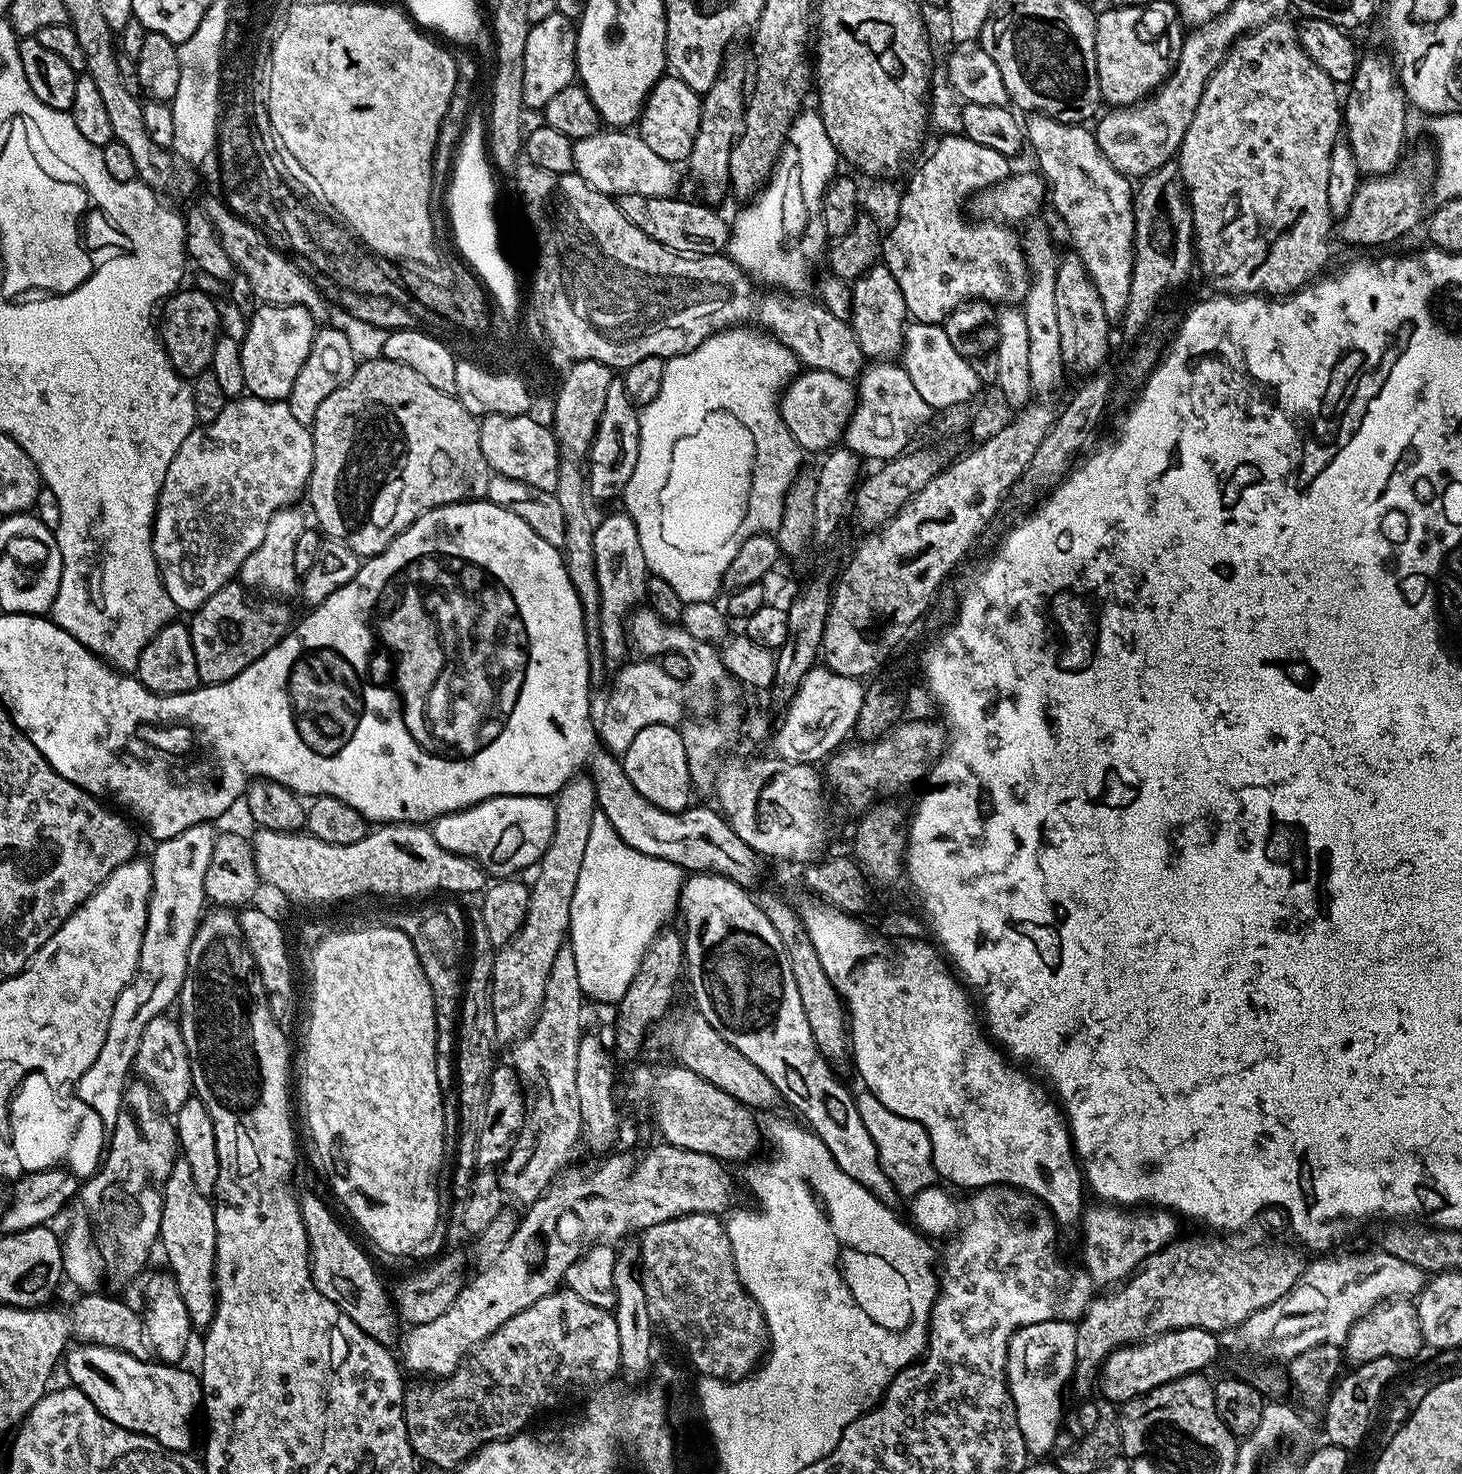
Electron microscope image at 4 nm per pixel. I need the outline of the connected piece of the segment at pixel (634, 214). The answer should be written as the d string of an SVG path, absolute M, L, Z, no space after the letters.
M626 194L619 197L622 214L642 230L654 242L666 246L671 252L695 254L696 256L718 256L728 247L730 224L716 213L715 207L703 202L691 204L681 198L658 198L646 194Z

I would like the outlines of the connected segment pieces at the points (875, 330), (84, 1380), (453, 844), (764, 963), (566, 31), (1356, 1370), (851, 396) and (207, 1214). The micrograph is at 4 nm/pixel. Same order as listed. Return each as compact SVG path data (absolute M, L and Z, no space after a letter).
M877 264L859 279L853 281L851 291L850 323L865 359L874 362L890 362L897 359L903 351L908 307L894 276L883 264Z
M82 1343L67 1349L62 1368L68 1371L74 1387L86 1394L86 1398L90 1398L110 1422L148 1436L163 1448L175 1452L191 1449L192 1419L202 1408L200 1377L188 1374L174 1364L139 1360L113 1348Z
M495 796L493 800L483 800L482 803L471 804L460 812L438 817L431 821L430 831L442 850L450 850L476 861L489 877L512 878L531 864L532 867L539 865L554 834L555 813L556 805L547 796Z
M697 872L689 875L680 888L679 911L684 912L684 963L686 980L692 983L692 996L696 999L695 1011L706 1018L735 1050L754 1062L759 1070L770 1078L770 1082L780 1091L780 1099L794 1111L800 1112L799 1119L815 1134L826 1142L826 1150L834 1154L834 1162L854 1182L866 1186L887 1208L895 1209L902 1196L882 1168L878 1148L874 1144L866 1125L859 1113L857 1097L848 1093L848 1088L835 1076L833 1065L825 1060L810 1034L810 1022L806 1022L806 1010L802 1010L802 998L798 995L798 985L794 982L794 970L790 970L790 958L778 930L766 918L759 903L752 900L749 889L738 886L725 876L710 872Z
M558 11L550 14L550 18L542 18L542 22L531 25L526 39L525 62L523 63L522 98L525 109L543 110L550 102L550 98L554 98L554 94L558 94L558 90L562 90L577 79L576 30L577 25L574 23L573 17L564 16Z
M1374 1358L1365 1364L1357 1364L1339 1377L1338 1383L1328 1395L1328 1403L1323 1405L1324 1432L1328 1435L1329 1445L1355 1450L1368 1432L1368 1423L1372 1420L1372 1411L1384 1392L1384 1387L1396 1376L1398 1362L1394 1358Z
M804 370L784 390L780 398L780 413L794 438L805 453L823 453L845 439L848 423L856 408L857 389L853 381L838 374Z
M178 1158L174 1162L174 1166L170 1170L170 1178L166 1178L166 1186L164 1187L164 1201L162 1202L162 1222L160 1223L160 1239L159 1247L164 1247L164 1256L168 1259L166 1265L167 1271L176 1279L178 1292L182 1294L182 1302L186 1302L186 1310L190 1314L190 1322L193 1329L206 1330L210 1326L210 1322L216 1313L216 1210L213 1201L202 1194L202 1190L198 1190L198 1185L194 1183L194 1174L190 1171L190 1162L186 1162L183 1158Z

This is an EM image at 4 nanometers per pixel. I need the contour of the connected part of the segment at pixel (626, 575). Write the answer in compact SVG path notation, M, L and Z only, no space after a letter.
M627 511L612 512L604 521L599 521L594 530L594 570L598 574L598 594L600 595L600 641L604 647L605 661L623 661L624 651L630 648L626 621L637 606L645 603L648 594L649 571L646 557L642 555L642 542L638 542L638 526L634 526Z

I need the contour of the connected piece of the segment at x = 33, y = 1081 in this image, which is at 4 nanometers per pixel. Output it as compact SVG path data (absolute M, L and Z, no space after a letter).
M31 1072L24 1076L23 1082L13 1092L9 1104L9 1124L11 1126L11 1144L18 1156L21 1171L42 1172L55 1169L70 1152L72 1138L77 1134L86 1141L88 1155L67 1163L67 1169L79 1179L85 1180L97 1171L102 1163L102 1157L108 1140L108 1130L102 1124L93 1109L81 1099L71 1097L66 1108L56 1100L56 1090L40 1072Z

